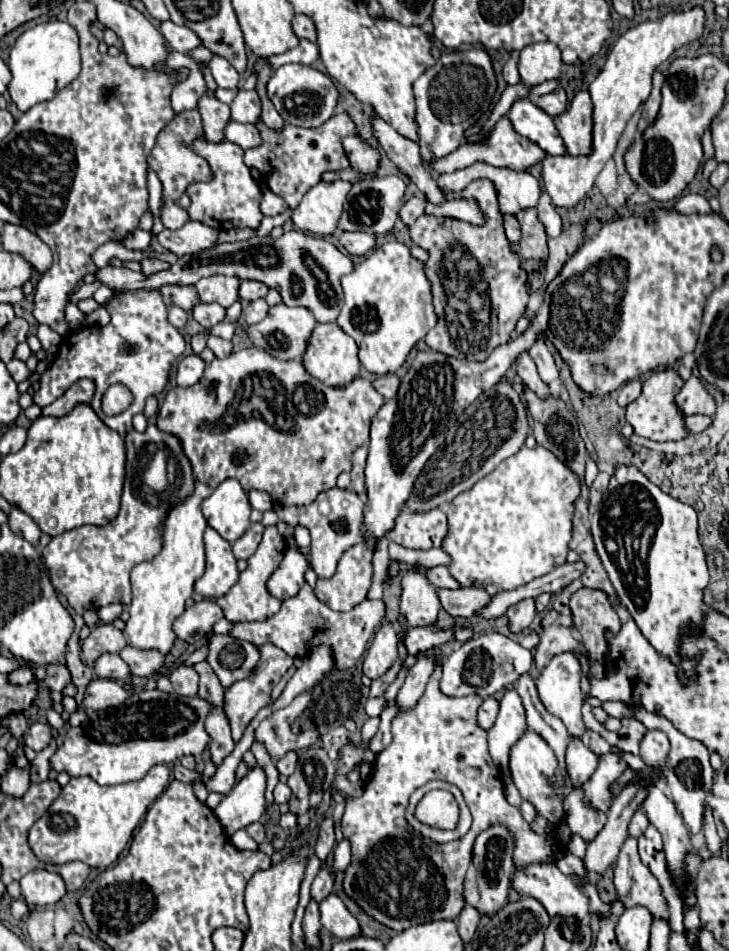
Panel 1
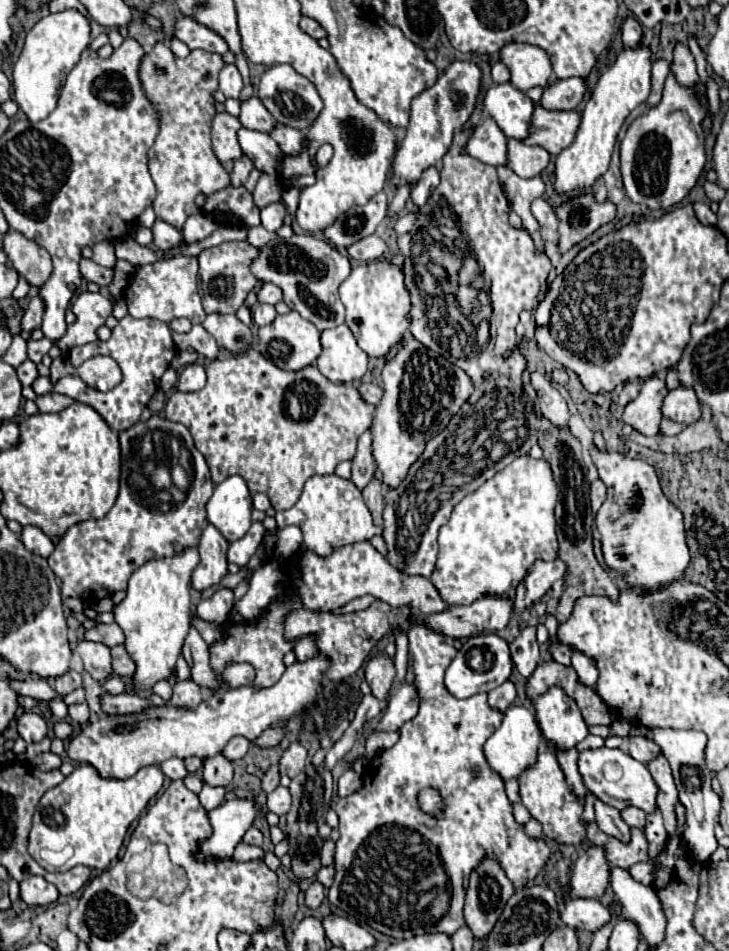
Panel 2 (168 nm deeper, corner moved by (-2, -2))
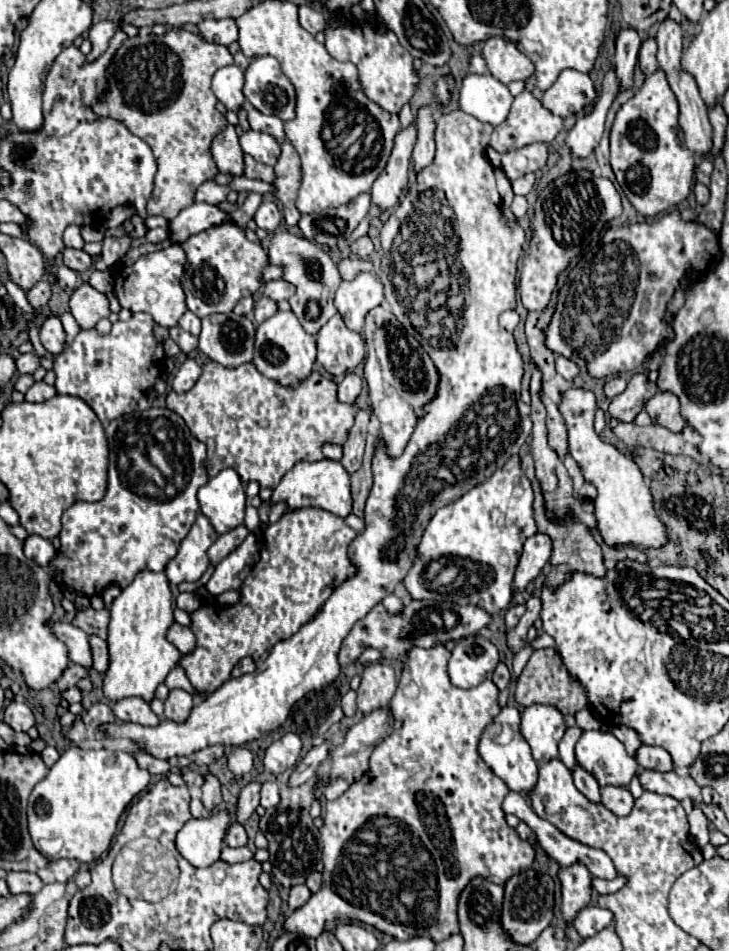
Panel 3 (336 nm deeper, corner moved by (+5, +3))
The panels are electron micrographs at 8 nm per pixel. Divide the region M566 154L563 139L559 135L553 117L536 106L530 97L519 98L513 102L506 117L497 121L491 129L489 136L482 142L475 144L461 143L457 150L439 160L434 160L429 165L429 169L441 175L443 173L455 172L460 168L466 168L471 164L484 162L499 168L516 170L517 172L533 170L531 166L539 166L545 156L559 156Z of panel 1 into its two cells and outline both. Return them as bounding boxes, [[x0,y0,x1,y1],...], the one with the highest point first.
[[506,97,566,155],[429,117,548,175]]

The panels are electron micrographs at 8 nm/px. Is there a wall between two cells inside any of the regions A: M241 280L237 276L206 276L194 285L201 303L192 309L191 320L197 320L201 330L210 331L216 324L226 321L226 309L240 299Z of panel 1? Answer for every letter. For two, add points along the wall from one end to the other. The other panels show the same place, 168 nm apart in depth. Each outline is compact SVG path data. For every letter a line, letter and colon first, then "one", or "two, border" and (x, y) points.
A: two, border (201, 303), (215, 302), (225, 309)

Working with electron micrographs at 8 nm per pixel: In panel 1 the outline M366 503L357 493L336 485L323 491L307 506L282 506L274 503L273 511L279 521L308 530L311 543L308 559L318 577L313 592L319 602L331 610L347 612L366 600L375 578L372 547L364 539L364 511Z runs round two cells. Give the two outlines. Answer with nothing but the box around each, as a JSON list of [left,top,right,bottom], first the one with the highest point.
[[273,485,366,579],[313,541,375,612]]

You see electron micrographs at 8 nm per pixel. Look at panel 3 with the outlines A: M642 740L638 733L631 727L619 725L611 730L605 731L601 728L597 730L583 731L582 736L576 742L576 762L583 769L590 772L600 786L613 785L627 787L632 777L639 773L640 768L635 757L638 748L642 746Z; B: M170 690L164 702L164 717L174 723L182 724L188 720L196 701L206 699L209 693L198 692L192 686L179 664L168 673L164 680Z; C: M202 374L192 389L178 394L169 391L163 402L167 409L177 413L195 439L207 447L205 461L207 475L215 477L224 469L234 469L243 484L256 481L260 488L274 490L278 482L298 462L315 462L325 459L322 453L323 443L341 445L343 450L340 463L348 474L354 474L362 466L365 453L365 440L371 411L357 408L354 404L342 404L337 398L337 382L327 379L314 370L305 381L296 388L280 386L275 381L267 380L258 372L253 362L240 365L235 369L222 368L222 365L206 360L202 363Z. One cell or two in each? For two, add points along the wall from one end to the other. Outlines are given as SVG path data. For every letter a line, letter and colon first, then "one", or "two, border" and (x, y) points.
A: two, border (611, 729), (611, 733), (634, 758)
B: two, border (170, 690), (173, 688), (186, 690), (196, 700)
C: two, border (357, 408), (353, 422), (347, 430), (343, 446)

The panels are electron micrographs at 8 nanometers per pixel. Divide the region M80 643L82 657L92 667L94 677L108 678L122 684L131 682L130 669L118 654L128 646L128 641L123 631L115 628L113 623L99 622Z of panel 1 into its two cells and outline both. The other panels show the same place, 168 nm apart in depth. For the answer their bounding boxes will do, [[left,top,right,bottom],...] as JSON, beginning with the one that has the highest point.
[[81,622,128,666],[92,653,132,684]]

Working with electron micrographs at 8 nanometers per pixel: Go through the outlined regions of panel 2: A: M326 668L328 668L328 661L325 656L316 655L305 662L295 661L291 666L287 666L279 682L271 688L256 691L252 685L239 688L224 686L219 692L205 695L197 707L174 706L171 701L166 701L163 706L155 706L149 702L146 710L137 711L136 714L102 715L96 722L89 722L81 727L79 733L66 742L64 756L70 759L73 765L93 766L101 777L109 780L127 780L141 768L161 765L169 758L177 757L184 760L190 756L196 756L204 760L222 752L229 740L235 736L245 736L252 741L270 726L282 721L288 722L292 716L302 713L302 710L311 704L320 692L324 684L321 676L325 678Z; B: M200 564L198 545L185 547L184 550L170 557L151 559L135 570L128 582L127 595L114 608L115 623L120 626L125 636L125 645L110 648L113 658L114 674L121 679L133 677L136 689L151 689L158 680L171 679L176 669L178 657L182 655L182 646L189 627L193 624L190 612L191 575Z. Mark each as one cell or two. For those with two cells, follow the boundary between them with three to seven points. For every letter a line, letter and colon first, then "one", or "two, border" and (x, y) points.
A: one
B: two, border (125, 645), (126, 652), (134, 661), (135, 670), (133, 677)

